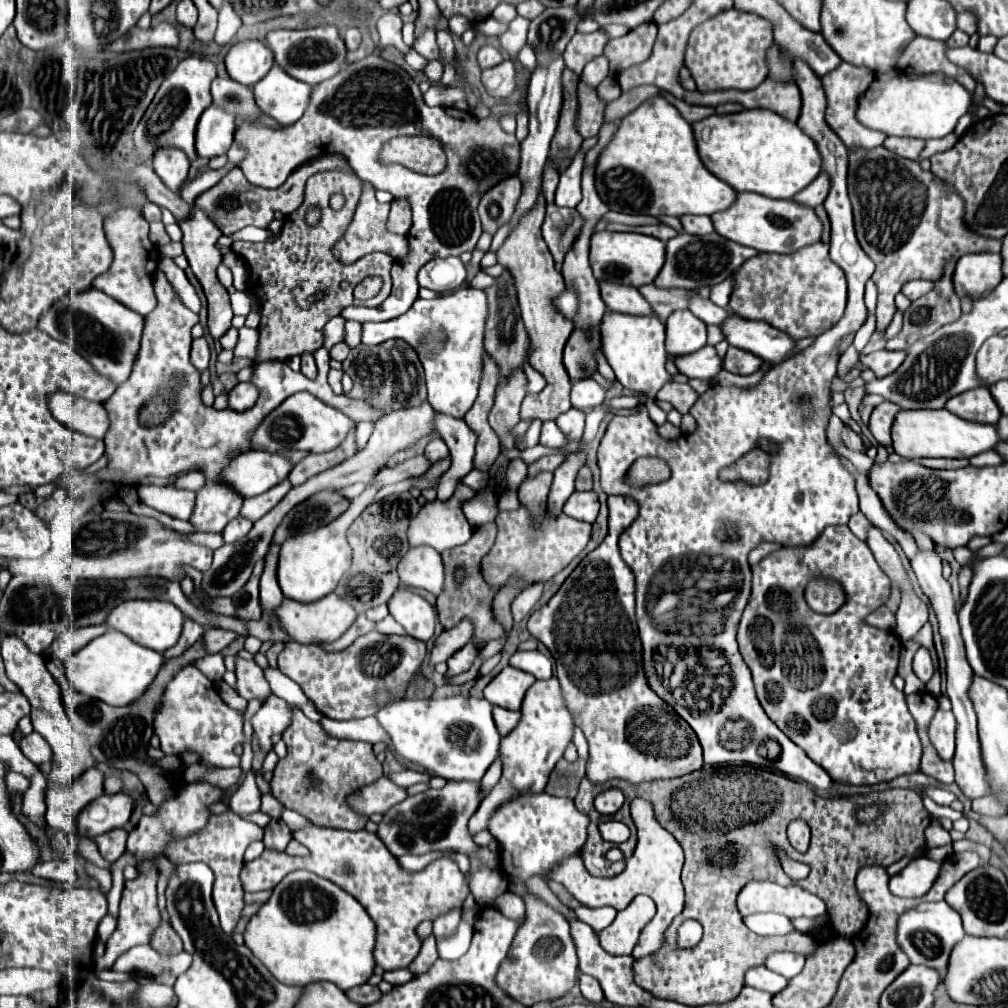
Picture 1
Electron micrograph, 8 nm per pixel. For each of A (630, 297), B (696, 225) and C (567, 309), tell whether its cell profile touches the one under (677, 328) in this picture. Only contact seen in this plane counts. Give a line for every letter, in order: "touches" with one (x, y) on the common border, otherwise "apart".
A: apart
B: apart
C: apart

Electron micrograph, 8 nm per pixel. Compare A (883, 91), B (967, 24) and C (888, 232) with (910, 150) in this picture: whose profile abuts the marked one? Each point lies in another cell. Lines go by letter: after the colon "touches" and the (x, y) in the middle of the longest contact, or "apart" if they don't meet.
A: touches (907, 136)
B: apart
C: touches (897, 154)

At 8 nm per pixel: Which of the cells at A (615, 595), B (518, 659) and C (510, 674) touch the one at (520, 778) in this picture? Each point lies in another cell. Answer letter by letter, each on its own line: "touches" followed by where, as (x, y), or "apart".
A: touches (563, 700)
B: touches (545, 678)
C: touches (525, 694)

